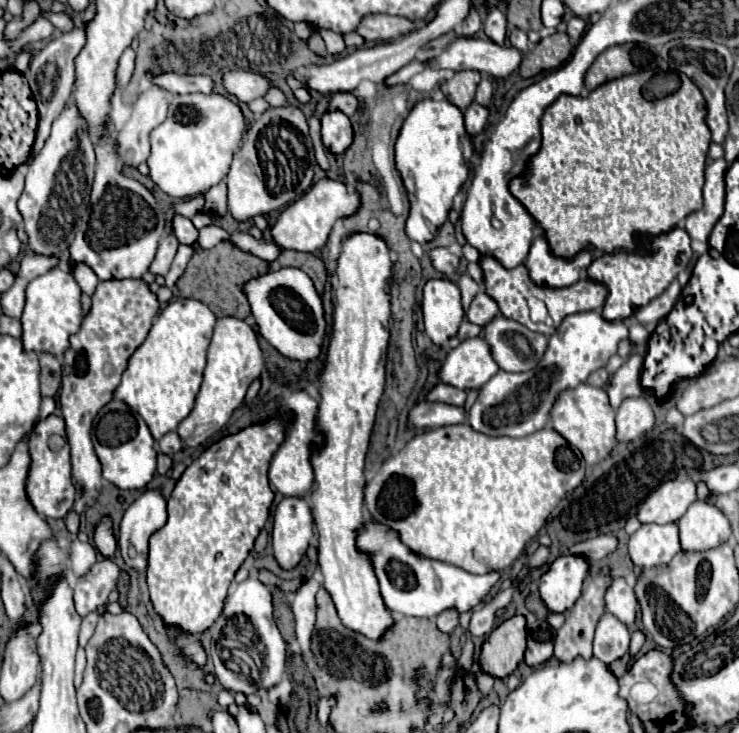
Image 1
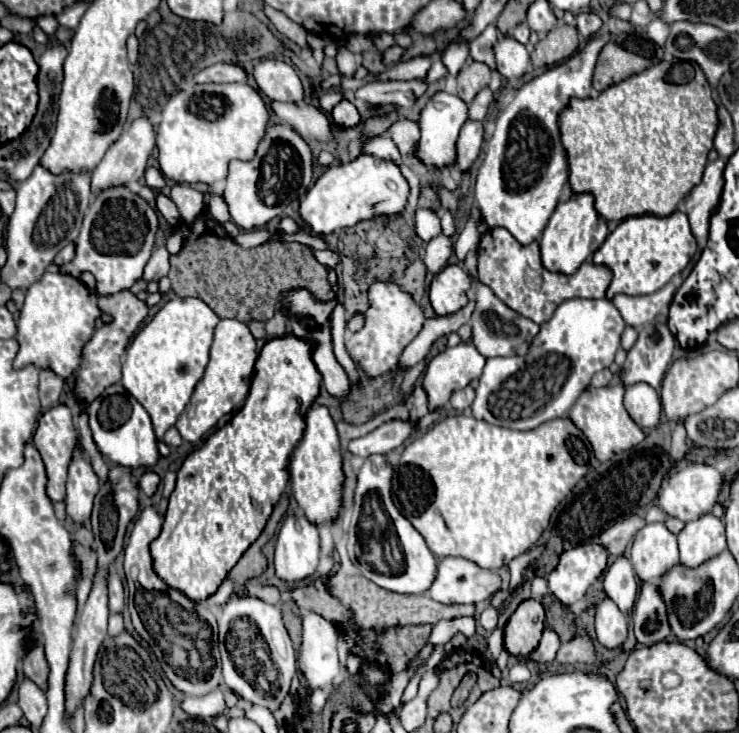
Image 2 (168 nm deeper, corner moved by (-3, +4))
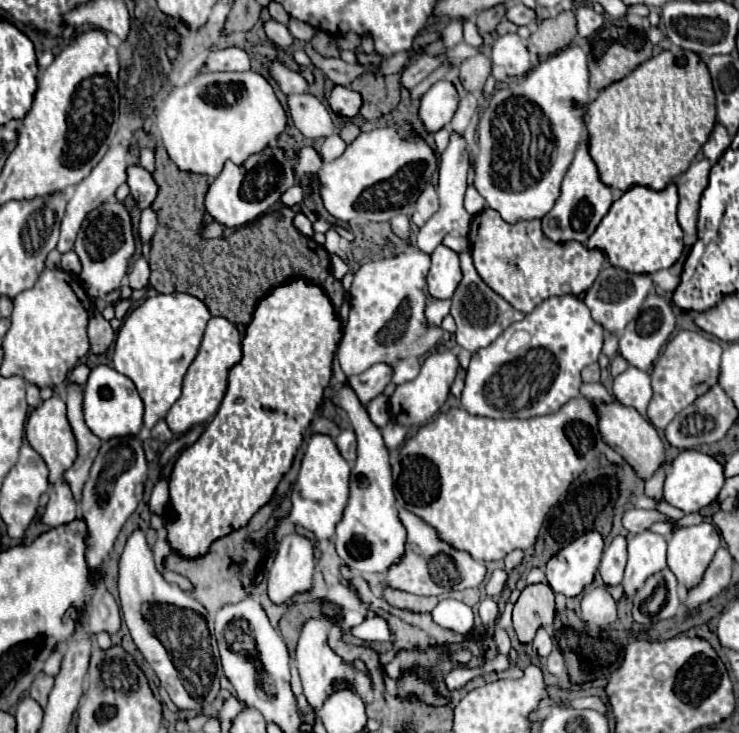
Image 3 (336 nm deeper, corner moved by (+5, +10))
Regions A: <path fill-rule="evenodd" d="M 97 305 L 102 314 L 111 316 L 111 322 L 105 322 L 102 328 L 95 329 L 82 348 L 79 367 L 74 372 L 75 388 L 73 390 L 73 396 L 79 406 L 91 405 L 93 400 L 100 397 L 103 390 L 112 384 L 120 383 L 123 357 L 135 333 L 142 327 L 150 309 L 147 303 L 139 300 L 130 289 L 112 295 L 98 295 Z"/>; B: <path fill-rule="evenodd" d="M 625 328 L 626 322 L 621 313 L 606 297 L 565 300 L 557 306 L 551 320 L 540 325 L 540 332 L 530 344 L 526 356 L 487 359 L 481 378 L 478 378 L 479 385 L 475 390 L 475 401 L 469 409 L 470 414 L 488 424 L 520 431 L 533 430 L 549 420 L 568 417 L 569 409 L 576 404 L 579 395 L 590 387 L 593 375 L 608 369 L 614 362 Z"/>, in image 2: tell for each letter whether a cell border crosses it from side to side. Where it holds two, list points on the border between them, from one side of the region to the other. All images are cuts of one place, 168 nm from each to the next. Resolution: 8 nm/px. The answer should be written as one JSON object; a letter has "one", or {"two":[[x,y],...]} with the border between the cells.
{"A":"one","B":"one"}

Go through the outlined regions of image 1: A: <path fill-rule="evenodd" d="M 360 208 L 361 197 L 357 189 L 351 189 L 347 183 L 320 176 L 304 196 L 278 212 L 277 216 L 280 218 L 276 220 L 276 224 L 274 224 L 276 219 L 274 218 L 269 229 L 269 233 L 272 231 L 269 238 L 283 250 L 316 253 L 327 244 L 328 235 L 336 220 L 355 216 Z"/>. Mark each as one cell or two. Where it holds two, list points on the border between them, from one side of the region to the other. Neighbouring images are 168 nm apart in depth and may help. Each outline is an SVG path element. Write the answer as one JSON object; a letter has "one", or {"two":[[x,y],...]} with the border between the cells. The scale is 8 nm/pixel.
{"A":"one"}

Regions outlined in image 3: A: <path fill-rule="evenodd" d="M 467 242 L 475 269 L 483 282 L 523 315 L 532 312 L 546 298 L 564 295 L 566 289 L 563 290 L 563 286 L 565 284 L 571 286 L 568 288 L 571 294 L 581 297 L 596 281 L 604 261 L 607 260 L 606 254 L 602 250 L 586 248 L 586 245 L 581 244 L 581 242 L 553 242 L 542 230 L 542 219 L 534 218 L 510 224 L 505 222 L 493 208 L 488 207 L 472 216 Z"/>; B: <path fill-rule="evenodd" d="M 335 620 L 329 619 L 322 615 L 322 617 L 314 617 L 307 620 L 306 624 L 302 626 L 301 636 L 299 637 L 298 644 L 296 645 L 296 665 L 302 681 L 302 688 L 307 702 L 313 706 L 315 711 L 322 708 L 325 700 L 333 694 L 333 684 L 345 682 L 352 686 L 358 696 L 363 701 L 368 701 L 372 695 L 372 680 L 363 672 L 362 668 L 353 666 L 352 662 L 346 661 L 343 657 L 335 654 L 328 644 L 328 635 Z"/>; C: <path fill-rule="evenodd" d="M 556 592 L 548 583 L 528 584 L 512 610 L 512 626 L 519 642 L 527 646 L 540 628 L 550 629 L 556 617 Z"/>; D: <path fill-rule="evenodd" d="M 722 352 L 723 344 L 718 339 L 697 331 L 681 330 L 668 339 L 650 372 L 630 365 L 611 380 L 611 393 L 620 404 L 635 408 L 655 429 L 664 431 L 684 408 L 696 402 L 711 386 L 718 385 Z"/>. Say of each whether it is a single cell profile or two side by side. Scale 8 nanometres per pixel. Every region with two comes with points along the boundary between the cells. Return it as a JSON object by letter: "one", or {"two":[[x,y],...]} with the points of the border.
{"A":"one","B":"one","C":"one","D":{"two":[[649,372],[651,396],[646,407],[646,416]]}}

